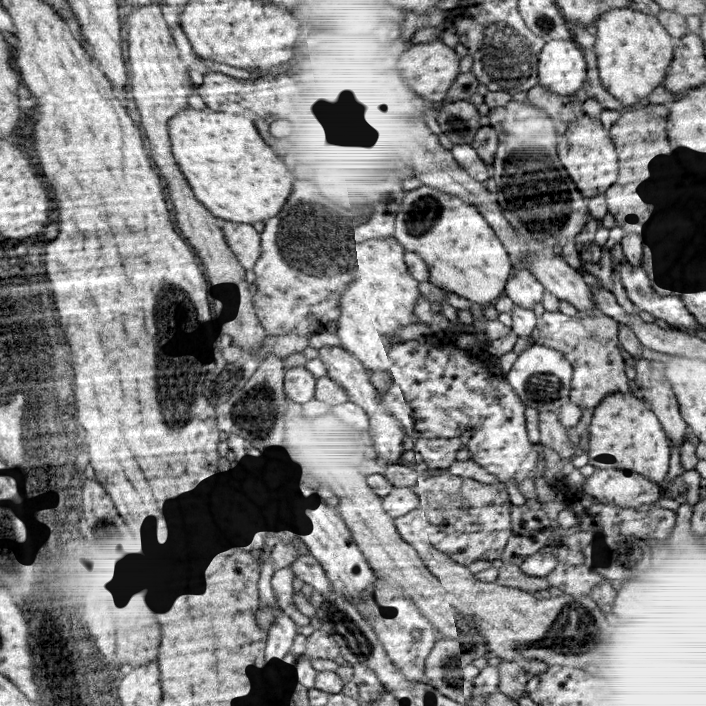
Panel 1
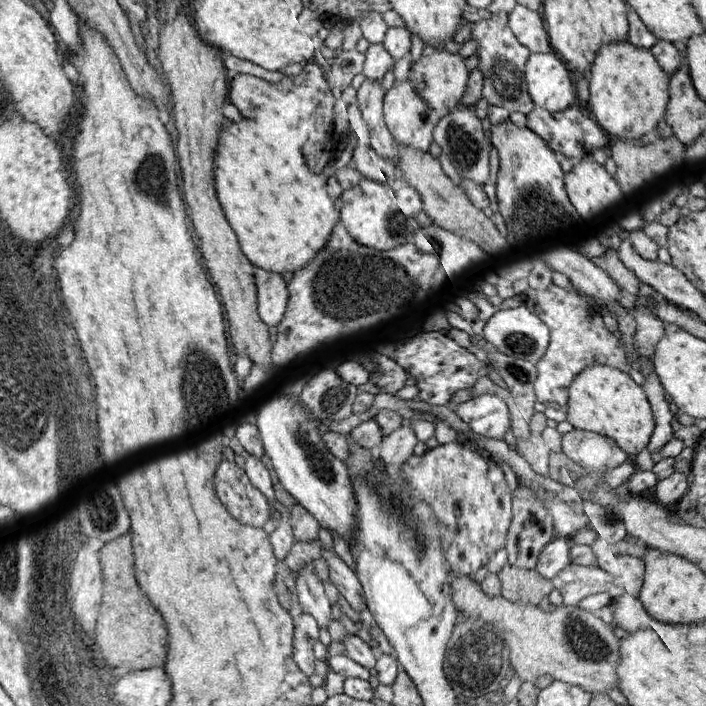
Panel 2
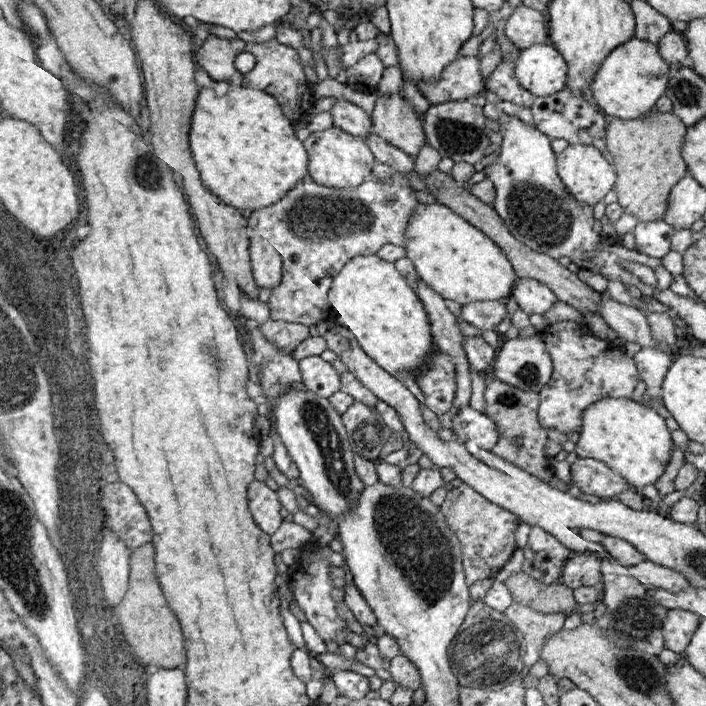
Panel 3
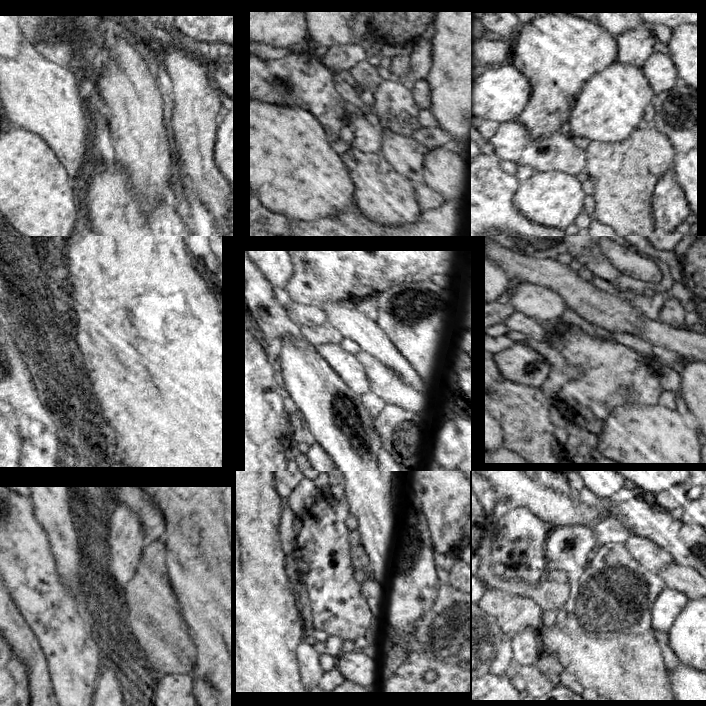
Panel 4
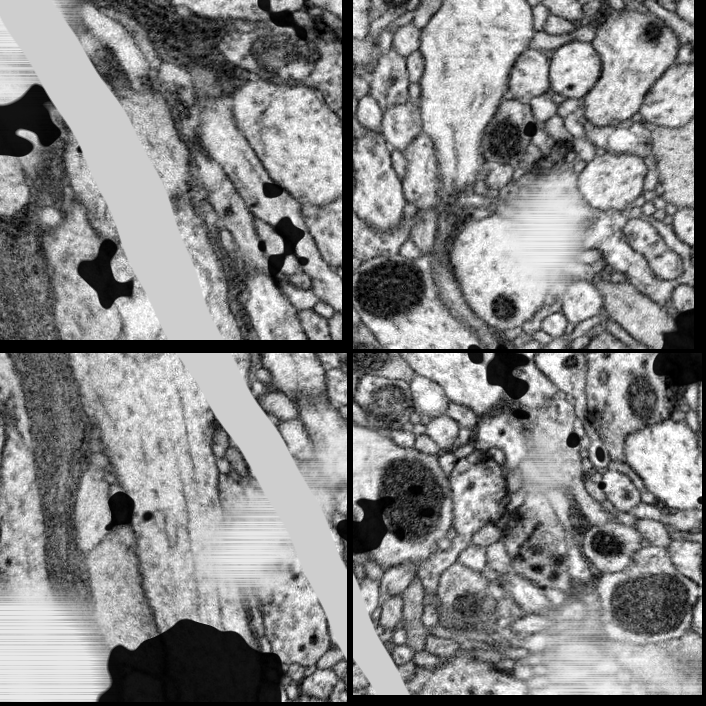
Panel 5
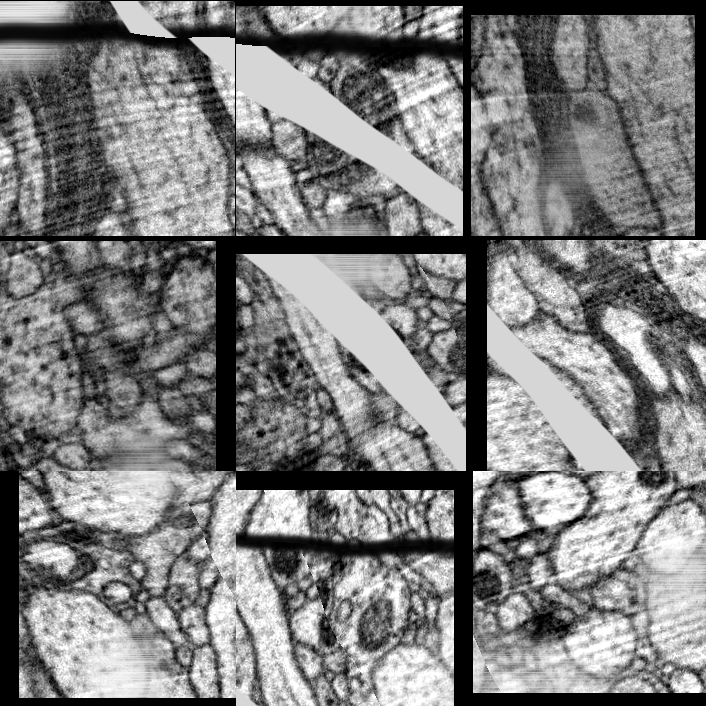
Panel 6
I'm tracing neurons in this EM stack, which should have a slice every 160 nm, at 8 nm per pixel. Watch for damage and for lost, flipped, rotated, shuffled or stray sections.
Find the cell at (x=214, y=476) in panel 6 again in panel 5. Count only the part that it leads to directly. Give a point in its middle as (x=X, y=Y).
(x=367, y=52)

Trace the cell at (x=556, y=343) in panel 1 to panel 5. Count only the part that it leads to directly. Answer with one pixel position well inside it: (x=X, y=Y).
(x=639, y=386)

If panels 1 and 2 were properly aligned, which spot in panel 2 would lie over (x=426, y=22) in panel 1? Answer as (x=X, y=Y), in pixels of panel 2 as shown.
(x=426, y=27)

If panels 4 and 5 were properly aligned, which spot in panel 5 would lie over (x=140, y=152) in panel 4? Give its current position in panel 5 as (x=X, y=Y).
(x=133, y=112)

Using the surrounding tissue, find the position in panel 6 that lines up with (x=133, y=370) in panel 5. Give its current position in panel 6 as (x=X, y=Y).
(x=151, y=138)

